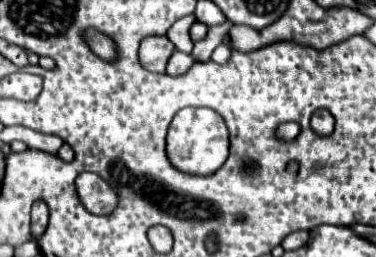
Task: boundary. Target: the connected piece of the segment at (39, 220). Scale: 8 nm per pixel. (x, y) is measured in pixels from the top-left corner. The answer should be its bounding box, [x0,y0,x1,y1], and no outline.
[31,201,49,236]

